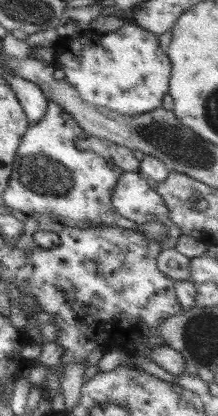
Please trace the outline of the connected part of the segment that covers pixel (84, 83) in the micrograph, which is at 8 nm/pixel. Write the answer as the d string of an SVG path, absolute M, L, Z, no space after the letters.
M127 20L122 27L112 32L101 33L89 28L78 37L59 36L54 44L54 50L56 50L54 65L66 73L66 79L76 87L84 102L114 110L122 116L132 116L159 108L160 100L166 94L166 88L169 88L168 76L172 67L168 64L169 58L166 58L158 48L158 36Z

